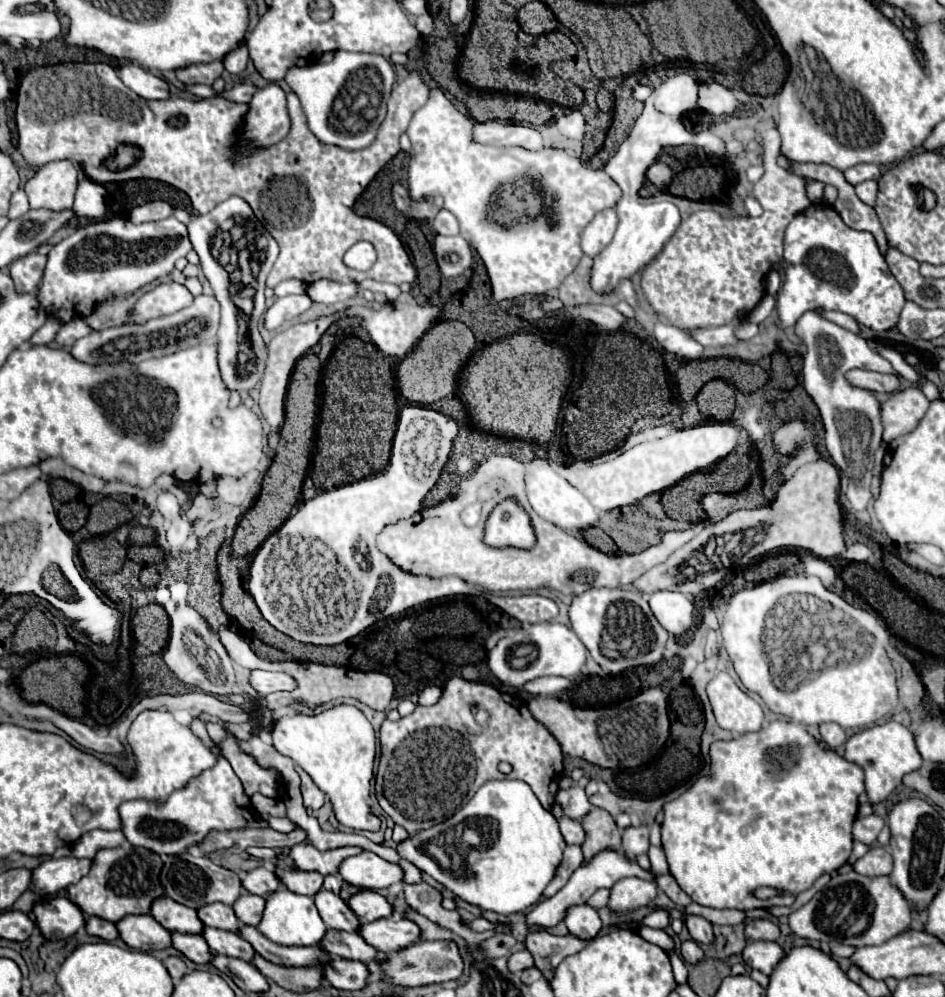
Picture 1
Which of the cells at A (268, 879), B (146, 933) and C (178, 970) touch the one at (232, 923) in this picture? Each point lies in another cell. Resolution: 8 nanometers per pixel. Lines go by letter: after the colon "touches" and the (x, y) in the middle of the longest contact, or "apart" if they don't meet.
A: apart
B: apart
C: apart

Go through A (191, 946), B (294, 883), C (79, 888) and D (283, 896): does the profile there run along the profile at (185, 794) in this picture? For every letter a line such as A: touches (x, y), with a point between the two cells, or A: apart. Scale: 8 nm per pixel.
A: apart
B: apart
C: touches (143, 846)
D: apart

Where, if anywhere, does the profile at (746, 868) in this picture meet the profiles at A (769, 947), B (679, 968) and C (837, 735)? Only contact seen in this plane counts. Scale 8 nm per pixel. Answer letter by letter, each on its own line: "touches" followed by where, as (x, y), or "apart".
A: apart
B: apart
C: touches (827, 747)

